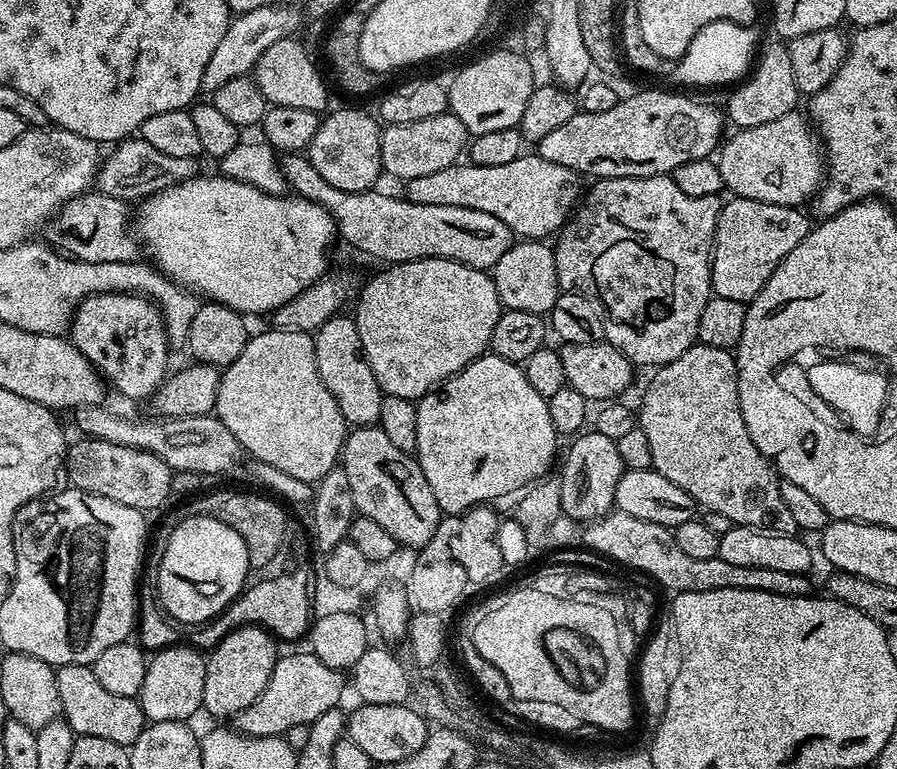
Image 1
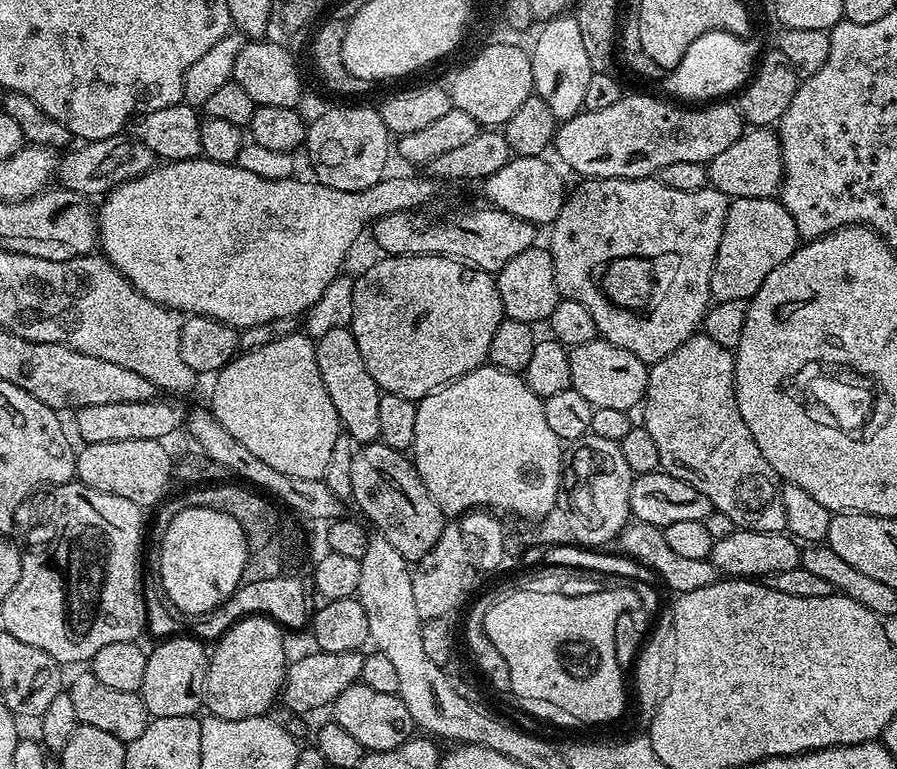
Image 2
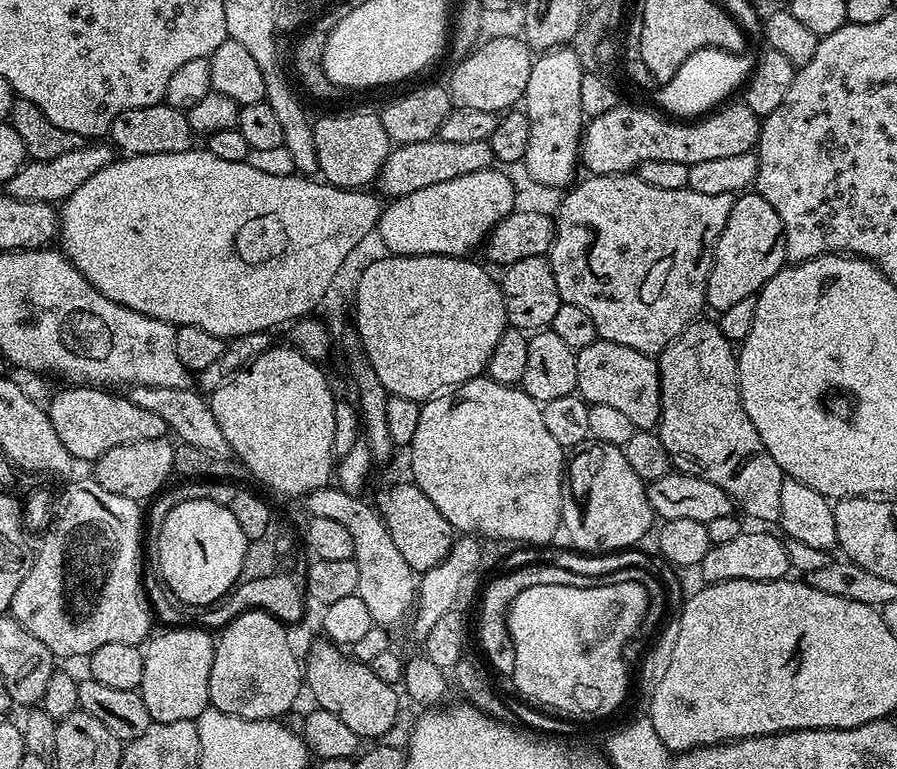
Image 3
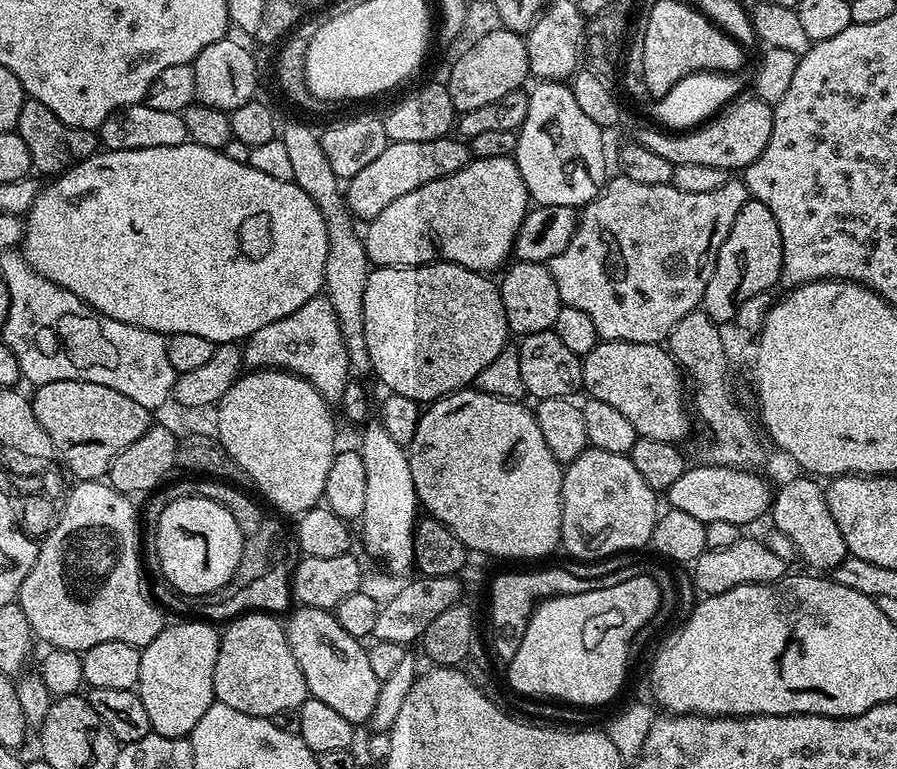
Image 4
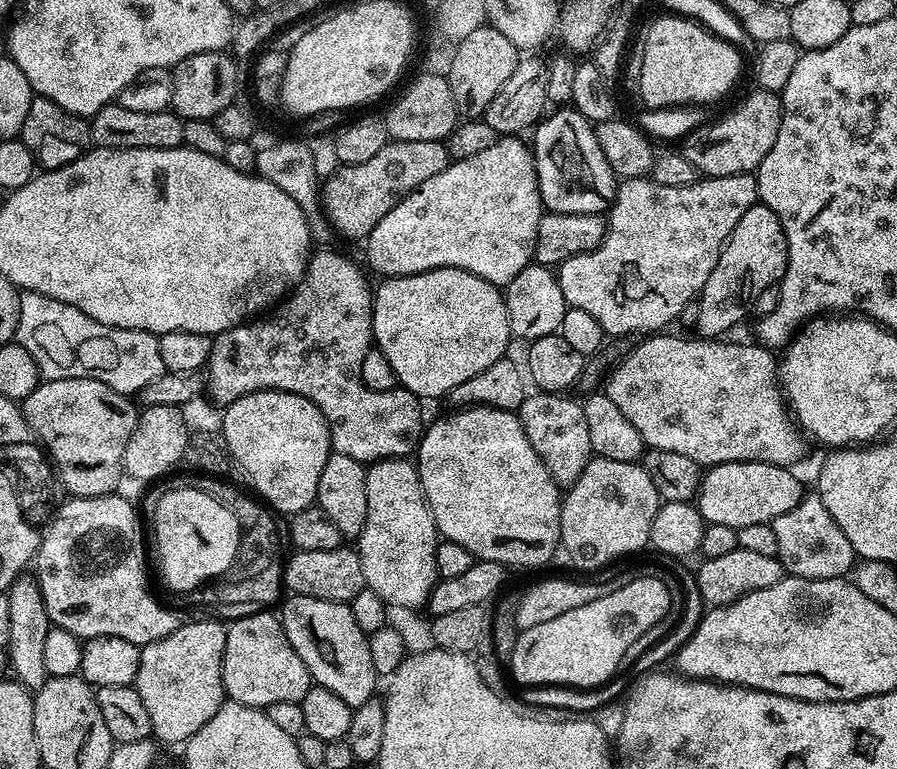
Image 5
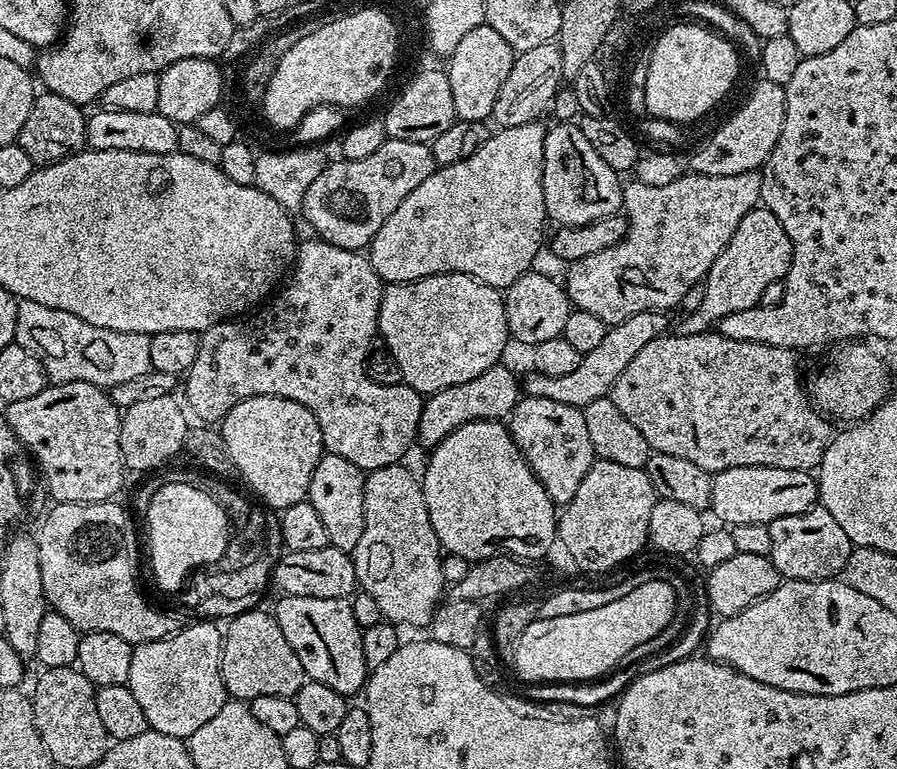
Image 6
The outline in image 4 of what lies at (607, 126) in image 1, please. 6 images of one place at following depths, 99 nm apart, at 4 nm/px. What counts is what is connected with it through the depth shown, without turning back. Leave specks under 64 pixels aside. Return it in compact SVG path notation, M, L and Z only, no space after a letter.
M755 95L746 96L721 108L711 120L695 130L680 130L669 134L656 126L644 128L638 136L638 143L646 146L646 150L654 150L654 154L666 158L666 162L674 166L690 162L693 166L746 169L754 163L758 154L762 154L762 150L766 150L766 142L770 142L773 109L773 105L757 100Z

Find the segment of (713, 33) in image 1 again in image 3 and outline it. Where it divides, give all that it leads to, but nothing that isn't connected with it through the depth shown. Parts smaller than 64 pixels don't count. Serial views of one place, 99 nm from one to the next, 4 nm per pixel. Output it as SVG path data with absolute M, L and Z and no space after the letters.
M721 48L698 50L678 66L678 74L655 89L655 107L672 118L700 118L721 107L731 92L739 93L752 75L753 57L744 52L727 52Z

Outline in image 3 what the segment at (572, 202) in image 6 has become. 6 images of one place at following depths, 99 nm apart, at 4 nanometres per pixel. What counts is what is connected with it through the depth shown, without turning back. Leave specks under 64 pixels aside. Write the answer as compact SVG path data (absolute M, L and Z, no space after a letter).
M563 46L545 51L532 61L530 79L522 101L523 111L530 118L530 142L522 168L532 180L548 188L564 190L577 179L576 168L580 164L580 138L584 135L586 117L582 106L581 87L584 67L575 47Z

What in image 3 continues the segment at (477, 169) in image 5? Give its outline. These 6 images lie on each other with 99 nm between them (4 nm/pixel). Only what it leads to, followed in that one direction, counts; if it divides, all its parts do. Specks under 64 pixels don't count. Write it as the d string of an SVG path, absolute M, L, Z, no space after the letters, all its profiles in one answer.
M499 167L486 170L474 170L474 174L462 174L462 178L450 178L450 182L438 182L434 186L425 186L423 190L414 190L414 194L397 196L392 204L383 209L378 225L379 234L387 251L393 256L459 256L472 254L487 241L492 227L502 218L506 218L517 207L516 188L512 180Z

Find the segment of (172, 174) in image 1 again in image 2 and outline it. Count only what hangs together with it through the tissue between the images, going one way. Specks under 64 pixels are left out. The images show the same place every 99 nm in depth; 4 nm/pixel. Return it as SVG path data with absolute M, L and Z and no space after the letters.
M128 134L90 140L76 147L65 151L59 161L58 184L59 187L69 188L89 198L103 197L122 182L138 178L150 169L157 167L158 164L158 157L150 150L146 150L146 146L142 146L140 140Z

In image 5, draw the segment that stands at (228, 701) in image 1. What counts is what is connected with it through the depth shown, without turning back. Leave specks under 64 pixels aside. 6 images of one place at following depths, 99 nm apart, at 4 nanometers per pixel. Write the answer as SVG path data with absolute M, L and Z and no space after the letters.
M252 610L249 616L240 616L233 624L227 625L226 646L222 658L222 682L225 697L251 708L267 710L274 702L294 702L299 704L302 698L313 688L312 675L308 672L306 662L298 658L298 650L290 646L290 638L286 638L284 627L280 624L279 615L268 610Z

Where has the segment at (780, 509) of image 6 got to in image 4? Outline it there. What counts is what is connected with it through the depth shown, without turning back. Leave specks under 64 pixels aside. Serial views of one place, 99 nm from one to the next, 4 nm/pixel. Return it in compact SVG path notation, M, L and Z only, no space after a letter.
M700 462L697 468L685 467L682 478L674 482L666 493L671 507L691 514L702 523L734 522L741 526L752 524L760 515L767 513L772 506L773 489L768 489L761 473L746 468L723 468L717 464Z

